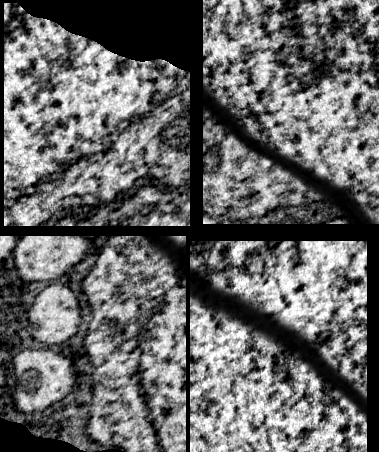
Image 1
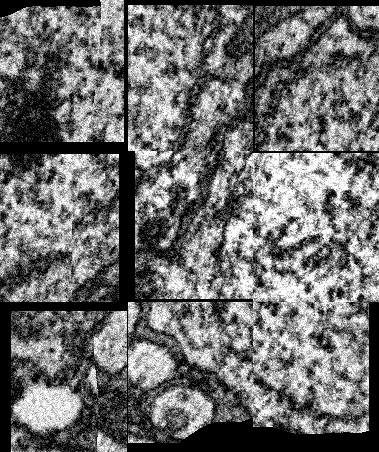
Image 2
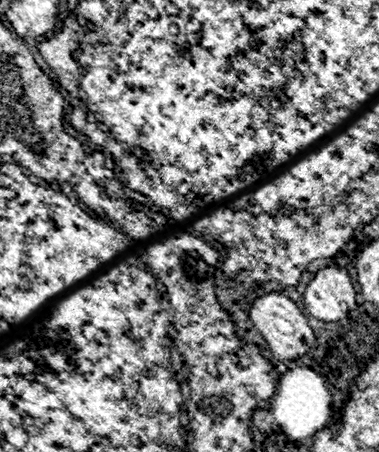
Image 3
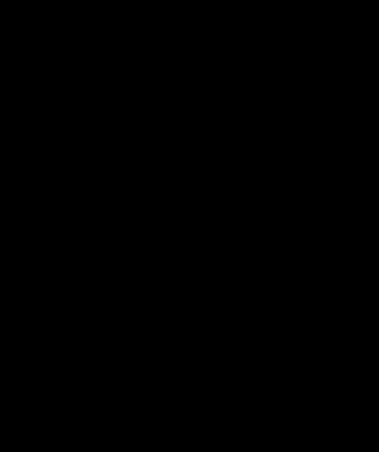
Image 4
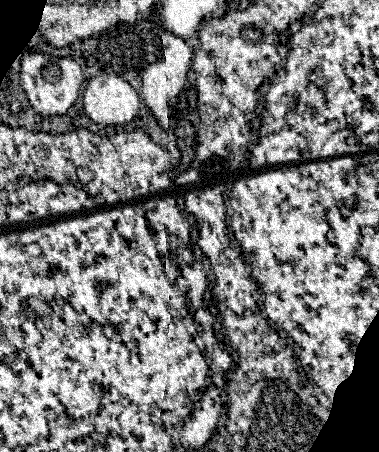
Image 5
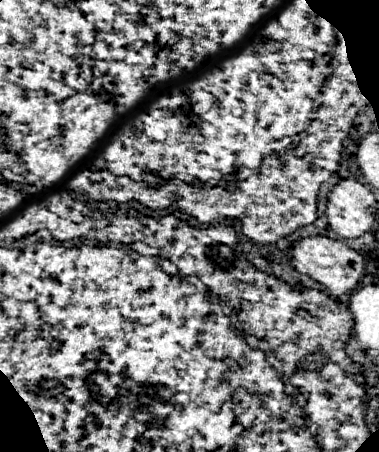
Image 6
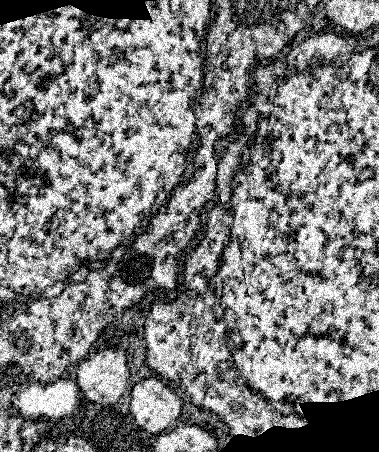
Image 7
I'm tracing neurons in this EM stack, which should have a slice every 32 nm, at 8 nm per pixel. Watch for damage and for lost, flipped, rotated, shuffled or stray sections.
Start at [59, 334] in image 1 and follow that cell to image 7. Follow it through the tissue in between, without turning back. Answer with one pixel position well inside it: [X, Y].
[155, 407]

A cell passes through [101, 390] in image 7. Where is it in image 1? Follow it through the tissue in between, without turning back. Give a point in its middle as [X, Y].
[39, 255]

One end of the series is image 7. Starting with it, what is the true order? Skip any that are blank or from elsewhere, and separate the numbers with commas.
7, 5, 1, 6, 3, 2

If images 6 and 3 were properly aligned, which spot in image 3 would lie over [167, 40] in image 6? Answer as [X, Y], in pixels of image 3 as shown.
[269, 40]

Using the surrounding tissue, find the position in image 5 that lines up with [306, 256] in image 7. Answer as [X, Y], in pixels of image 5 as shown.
[71, 277]

